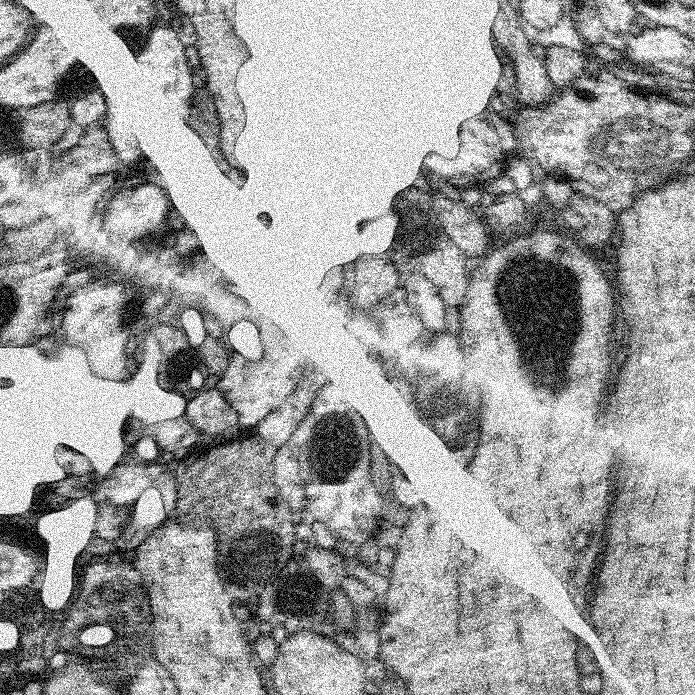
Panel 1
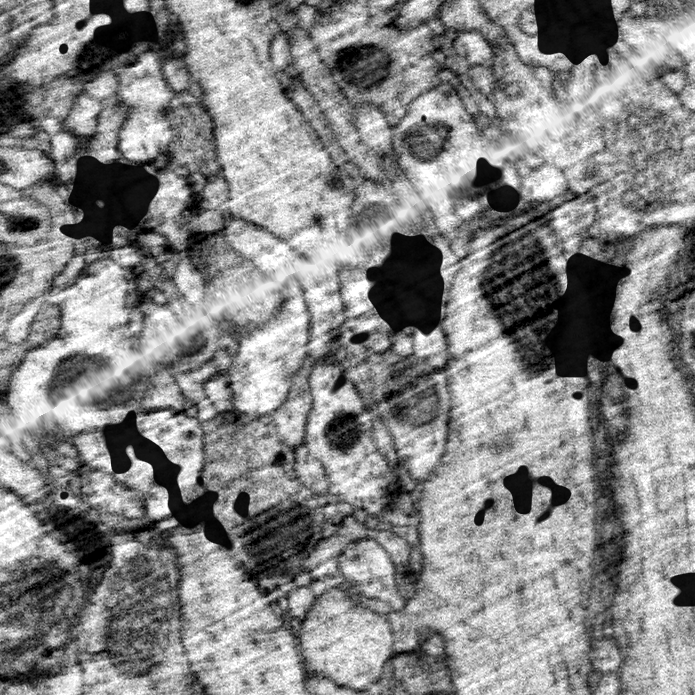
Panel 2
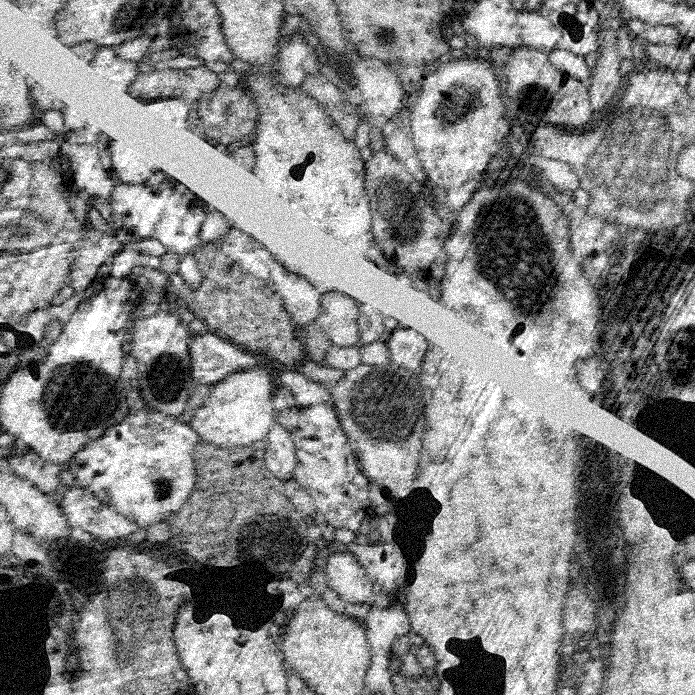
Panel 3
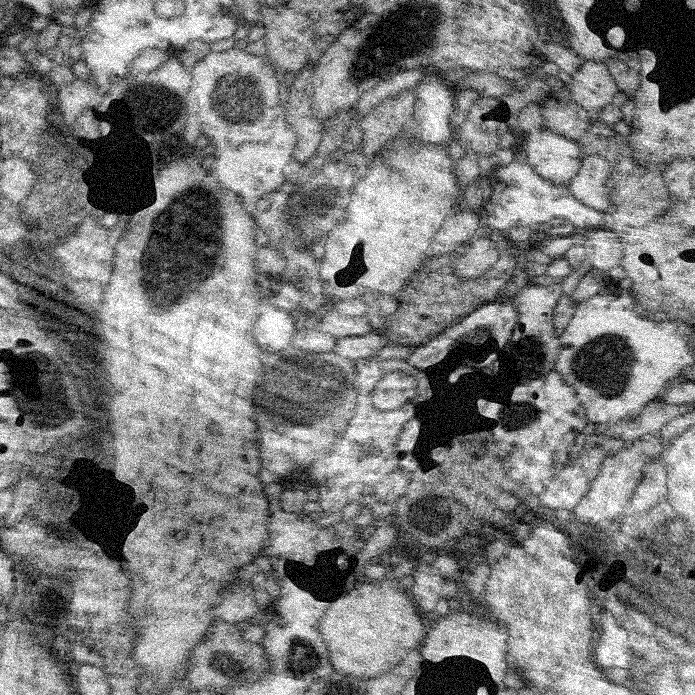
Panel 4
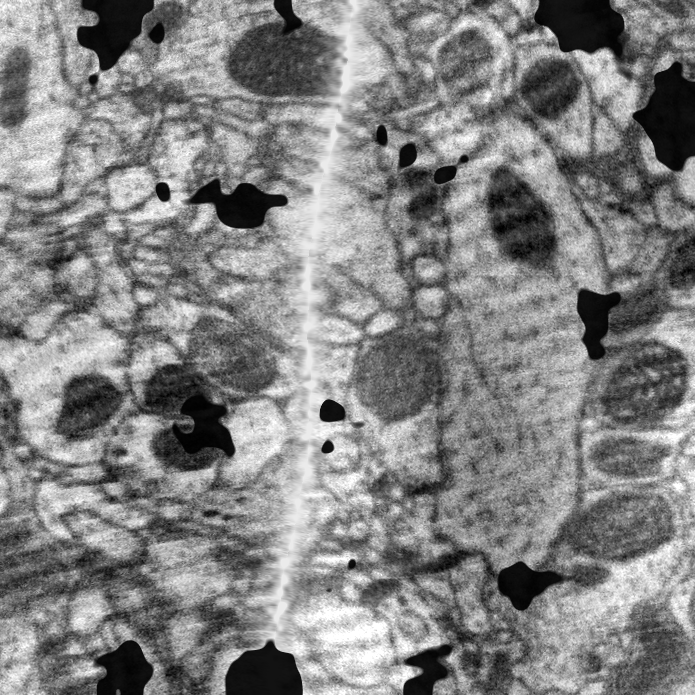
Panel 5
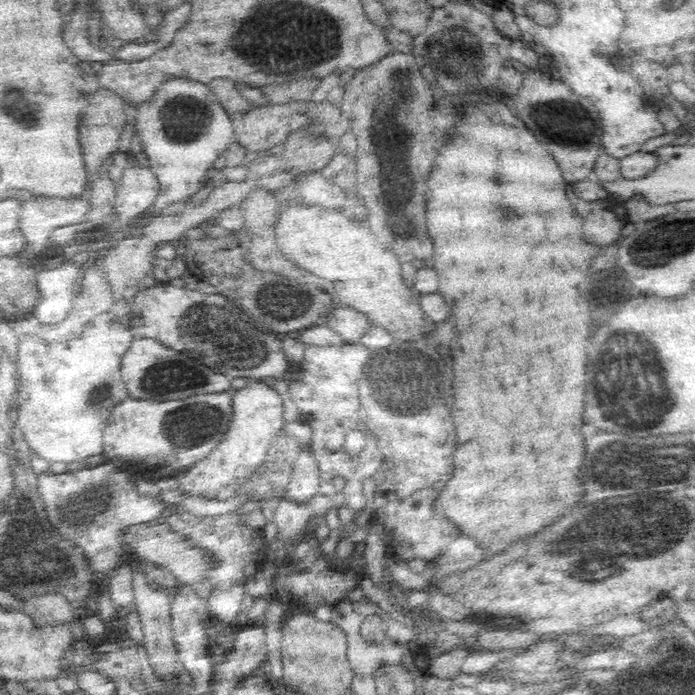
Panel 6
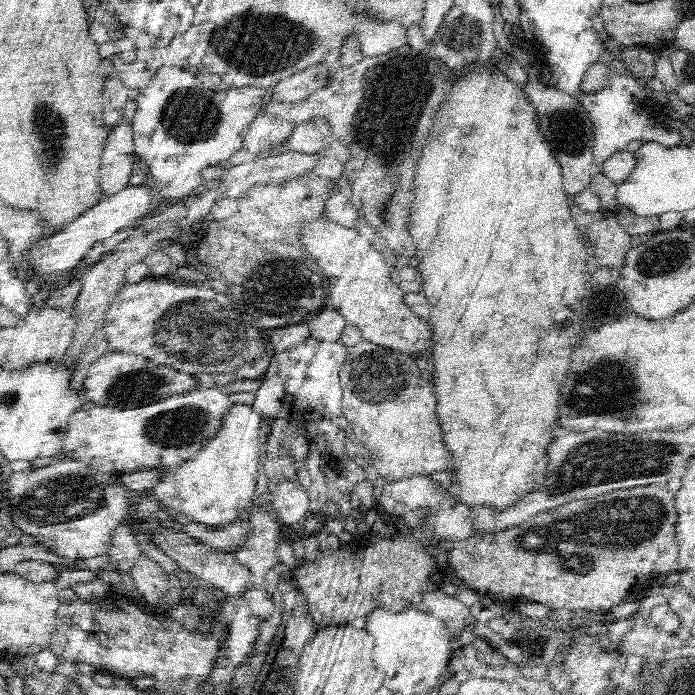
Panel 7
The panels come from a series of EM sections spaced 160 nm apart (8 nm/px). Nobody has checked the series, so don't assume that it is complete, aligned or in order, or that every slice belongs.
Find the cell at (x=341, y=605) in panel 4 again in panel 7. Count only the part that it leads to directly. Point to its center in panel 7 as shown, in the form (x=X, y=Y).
(x=335, y=678)

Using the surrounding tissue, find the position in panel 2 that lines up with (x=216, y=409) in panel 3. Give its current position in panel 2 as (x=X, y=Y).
(x=235, y=389)

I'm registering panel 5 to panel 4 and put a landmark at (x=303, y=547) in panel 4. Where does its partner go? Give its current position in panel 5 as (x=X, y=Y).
(x=404, y=557)

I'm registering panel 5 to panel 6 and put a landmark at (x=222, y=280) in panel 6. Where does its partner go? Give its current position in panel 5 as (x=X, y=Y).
(x=226, y=284)

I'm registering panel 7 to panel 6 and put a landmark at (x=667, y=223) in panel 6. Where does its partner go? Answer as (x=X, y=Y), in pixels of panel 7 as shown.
(x=667, y=235)

